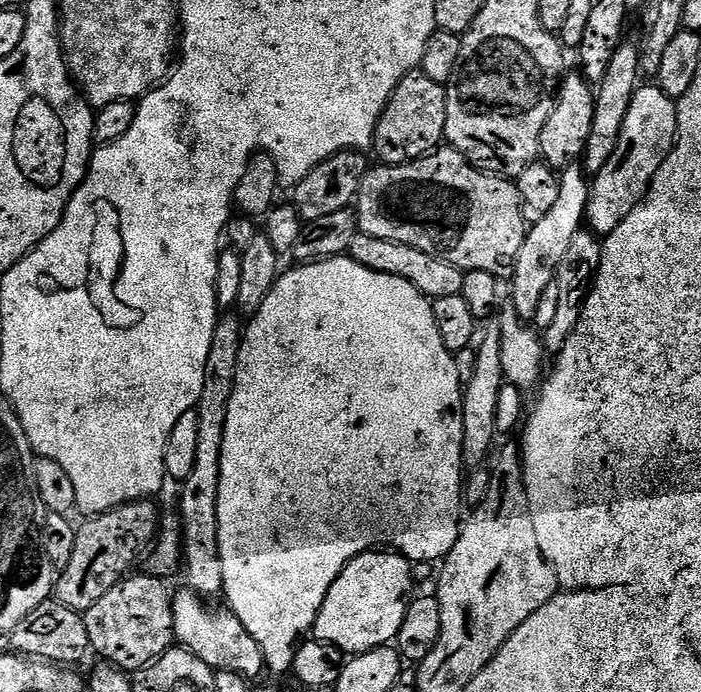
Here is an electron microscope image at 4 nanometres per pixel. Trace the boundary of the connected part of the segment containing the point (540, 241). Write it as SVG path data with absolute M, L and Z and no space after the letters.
M580 166L567 167L559 173L559 177L558 203L551 208L550 214L546 214L546 218L542 218L542 222L529 227L528 237L524 239L522 250L515 258L514 271L511 273L511 276L513 275L511 307L525 322L534 320L539 303L542 302L542 294L557 279L562 258L566 258L570 242L574 242L586 220L590 180L585 169Z

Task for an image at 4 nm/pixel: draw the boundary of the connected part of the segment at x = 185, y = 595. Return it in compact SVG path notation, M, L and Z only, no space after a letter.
M191 590L177 591L172 598L174 610L175 643L181 648L189 648L195 656L202 658L206 666L216 672L236 672L239 676L265 675L264 655L254 642L250 630L238 622L238 618L227 607L211 608L209 601Z

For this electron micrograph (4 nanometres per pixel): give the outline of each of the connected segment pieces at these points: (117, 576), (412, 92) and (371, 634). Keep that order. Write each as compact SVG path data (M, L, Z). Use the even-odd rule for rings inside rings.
M146 499L134 504L124 504L121 508L91 517L84 522L88 524L79 525L74 554L70 554L70 566L62 569L56 581L54 596L59 603L82 614L87 608L94 606L94 602L98 602L98 598L102 598L106 590L113 588L135 569L132 567L135 566L140 551L142 556L160 530L162 512L152 503L151 499Z
M419 70L409 72L406 78L400 80L400 85L394 90L394 94L388 100L384 112L380 115L380 121L376 127L376 139L374 152L381 156L385 165L409 164L412 160L420 160L441 147L446 130L446 110L448 109L448 93L445 85L426 78L426 74Z
M373 550L354 558L342 570L342 574L338 574L334 586L330 586L326 594L326 602L322 602L322 610L318 614L314 629L315 639L338 646L346 654L363 653L391 645L402 630L402 622L406 618L410 603L408 591L412 588L412 568L413 561L395 550Z

